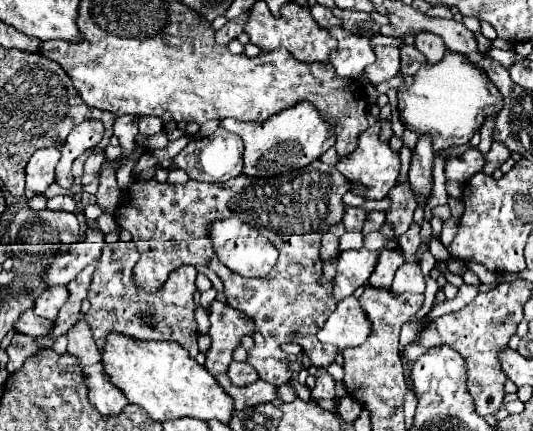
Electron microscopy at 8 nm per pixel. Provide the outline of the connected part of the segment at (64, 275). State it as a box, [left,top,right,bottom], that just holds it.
[41,228,105,286]

